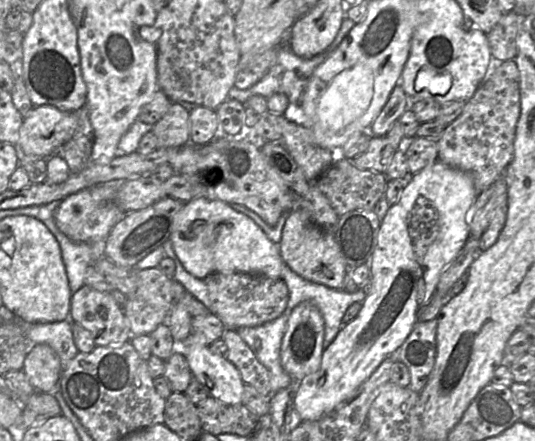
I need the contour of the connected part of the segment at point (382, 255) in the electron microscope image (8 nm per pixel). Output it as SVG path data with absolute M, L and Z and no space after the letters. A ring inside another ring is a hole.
M437 160L406 181L408 184L399 201L389 208L381 221L377 245L370 258L371 292L362 302L357 317L349 324L343 325L331 345L323 351L319 369L298 382L293 407L302 421L319 420L331 413L350 397L386 358L398 351L418 322L418 311L435 294L444 268L457 257L469 239L466 213L478 195L468 173Z

